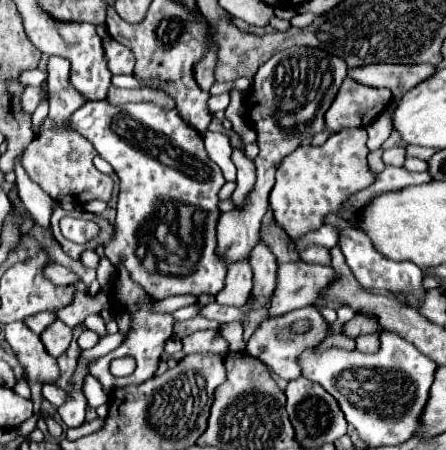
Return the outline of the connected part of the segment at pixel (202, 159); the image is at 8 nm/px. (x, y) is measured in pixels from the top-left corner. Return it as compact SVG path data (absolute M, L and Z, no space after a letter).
M87 101L75 111L71 127L89 139L97 153L113 167L119 179L119 201L115 217L115 239L105 245L105 255L113 265L123 263L131 277L155 299L181 293L217 295L225 287L227 263L215 253L215 227L221 215L219 189L225 185L223 173L205 151L203 137L187 125L175 109L167 111L155 103L111 105L107 101Z

